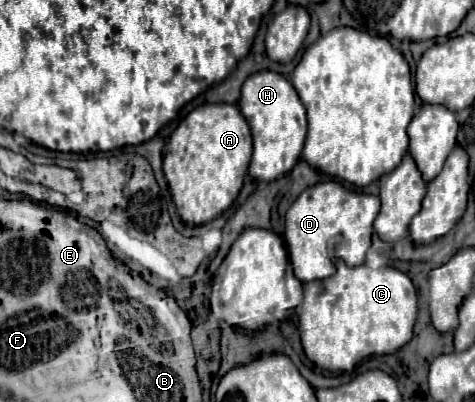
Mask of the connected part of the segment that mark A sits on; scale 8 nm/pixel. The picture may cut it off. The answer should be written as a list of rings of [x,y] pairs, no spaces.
[[[202,104],[172,132],[164,154],[164,176],[186,224],[198,226],[220,216],[238,196],[252,154],[252,134],[236,104]]]

